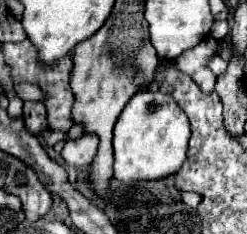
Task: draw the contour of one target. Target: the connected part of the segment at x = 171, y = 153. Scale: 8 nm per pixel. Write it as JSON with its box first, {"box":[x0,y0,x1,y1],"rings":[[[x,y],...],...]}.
{"box":[114,92,190,180],"rings":[[[136,92],[114,126],[114,178],[152,180],[180,170],[190,138],[190,124],[176,102],[160,92]]]}

